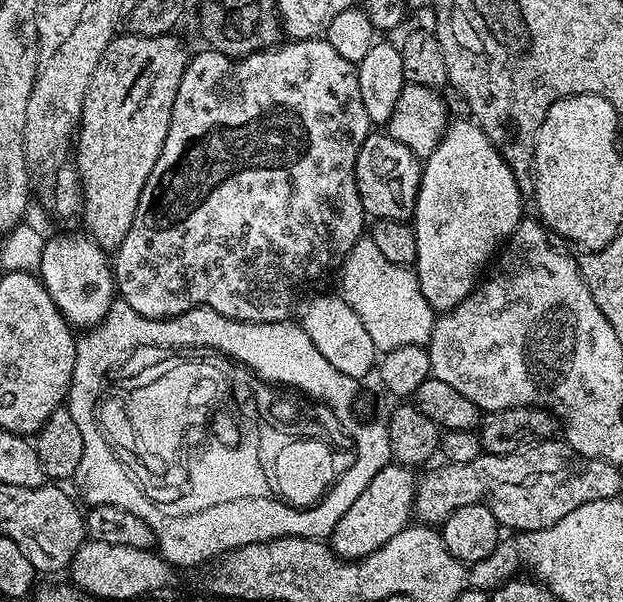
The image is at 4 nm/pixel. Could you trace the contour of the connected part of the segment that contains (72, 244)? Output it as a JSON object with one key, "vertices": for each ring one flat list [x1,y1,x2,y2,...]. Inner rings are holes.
{"vertices":[[84,233,48,237,38,273,59,312,72,327,79,326,81,330,94,327,114,304,117,289,108,253]]}

